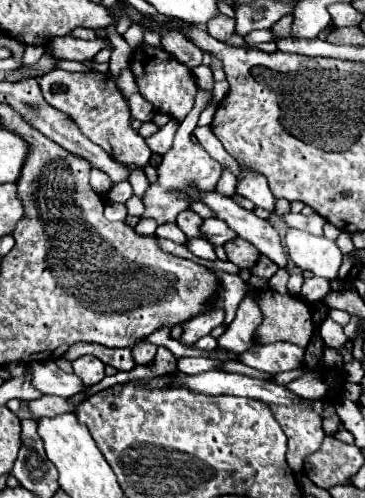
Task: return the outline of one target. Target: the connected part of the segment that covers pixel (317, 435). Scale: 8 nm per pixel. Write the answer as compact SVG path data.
M299 405L269 407L289 439L287 463L295 473L301 473L305 457L315 453L325 439L325 433L321 429L321 417L317 413L311 413L311 409L299 409Z

